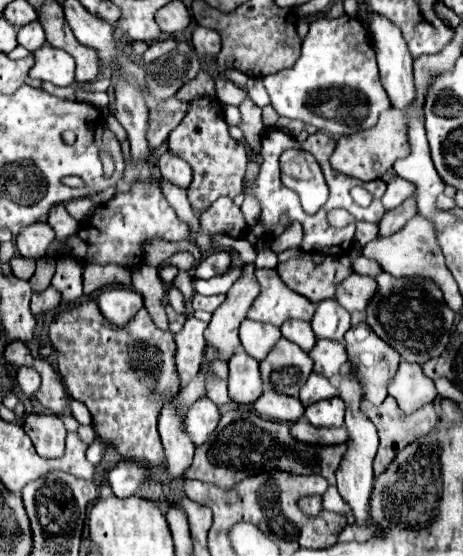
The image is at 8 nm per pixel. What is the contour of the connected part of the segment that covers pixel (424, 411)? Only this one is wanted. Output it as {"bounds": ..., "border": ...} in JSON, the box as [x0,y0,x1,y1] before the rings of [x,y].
{"bounds":[362,398,438,476],"border":[[[388,398],[380,406],[362,404],[362,410],[372,420],[372,424],[378,428],[378,436],[380,436],[380,448],[378,448],[378,454],[376,454],[376,476],[380,476],[380,472],[388,470],[388,466],[396,458],[396,452],[402,452],[408,444],[414,444],[420,436],[426,436],[432,430],[432,426],[436,426],[436,422],[438,422],[438,416],[434,412],[434,404],[422,406],[420,410],[410,414],[406,420],[398,420],[398,410],[396,408],[398,408],[398,404],[396,404],[394,398]]]}

